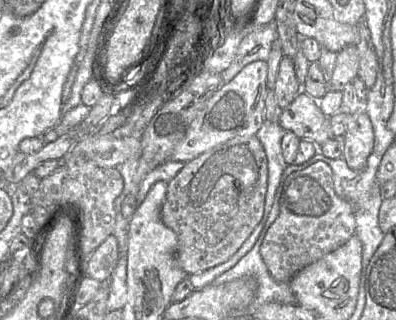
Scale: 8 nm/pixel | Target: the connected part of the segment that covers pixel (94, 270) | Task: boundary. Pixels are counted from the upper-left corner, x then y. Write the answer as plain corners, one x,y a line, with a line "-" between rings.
109,235
91,254
85,257
83,276
98,280
109,279
119,260
119,245
116,237

